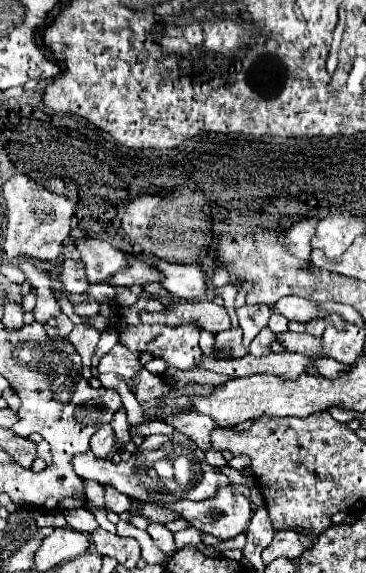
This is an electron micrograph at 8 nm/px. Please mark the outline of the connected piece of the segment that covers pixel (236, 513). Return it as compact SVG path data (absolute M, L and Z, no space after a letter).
M219 487L219 495L215 499L205 499L205 501L179 501L179 503L159 503L159 507L169 509L179 513L181 519L185 519L191 527L197 527L203 533L209 533L219 539L231 539L243 533L249 525L251 519L251 503L249 499L239 493L235 487Z

